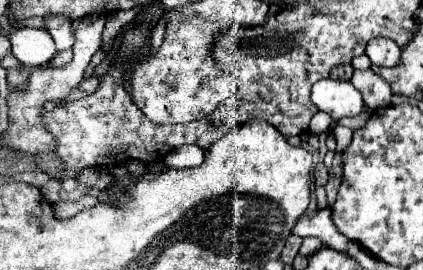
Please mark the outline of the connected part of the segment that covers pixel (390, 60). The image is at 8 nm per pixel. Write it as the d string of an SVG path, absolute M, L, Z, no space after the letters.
M372 38L366 46L366 56L376 66L396 66L400 60L400 46L388 38Z

